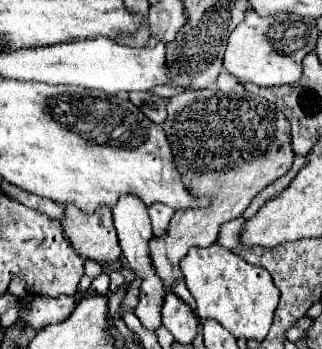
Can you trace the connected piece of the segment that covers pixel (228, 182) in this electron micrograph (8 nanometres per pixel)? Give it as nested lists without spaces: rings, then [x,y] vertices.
[[[205,88],[167,100],[169,108],[163,130],[169,136],[183,184],[193,196],[211,200],[207,208],[177,210],[165,236],[153,236],[149,240],[155,272],[163,280],[165,292],[173,292],[175,280],[181,278],[179,262],[189,248],[217,242],[221,224],[241,216],[257,192],[291,168],[295,154],[291,150],[291,126],[287,118],[261,96],[225,96],[223,92]]]

